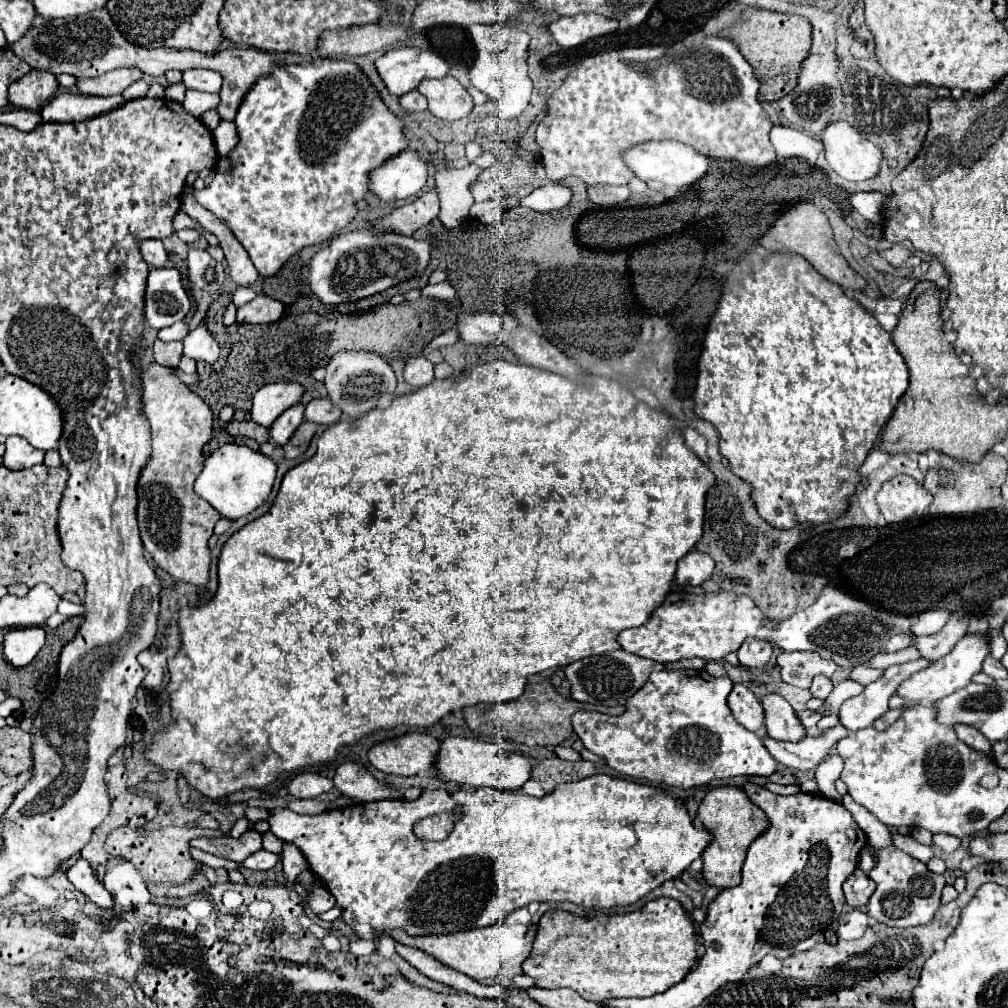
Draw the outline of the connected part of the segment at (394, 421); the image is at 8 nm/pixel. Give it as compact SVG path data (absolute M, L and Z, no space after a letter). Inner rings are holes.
M490 360L478 366L470 366L458 374L452 374L450 378L444 380L434 380L424 388L418 388L410 394L398 396L392 400L388 408L374 408L368 414L356 418L356 420L342 420L332 426L328 426L322 436L318 438L318 452L294 466L282 480L280 492L272 504L272 508L256 518L254 522L246 524L242 530L234 532L228 542L224 544L218 560L218 592L214 600L210 600L206 606L200 608L182 608L178 616L178 624L182 628L182 648L176 654L176 658L168 660L168 670L170 670L170 682L166 690L170 692L170 706L174 712L174 726L162 726L158 736L154 738L152 746L146 746L146 758L164 770L178 770L182 776L186 776L188 784L196 788L198 792L206 794L208 798L222 798L228 796L240 788L262 788L270 784L278 774L290 772L296 768L304 768L306 764L316 764L316 762L326 762L336 756L336 750L346 744L358 742L362 736L368 732L374 732L378 728L394 728L400 724L406 726L432 726L438 722L442 716L460 710L464 706L472 706L478 702L490 702L490 704L502 704L510 702L522 696L526 678L530 674L540 674L548 668L556 666L568 666L574 660L582 660L586 656L596 656L596 654L606 654L612 652L618 646L616 636L622 630L628 628L638 628L646 622L646 618L652 616L652 612L664 602L664 598L670 592L670 586L674 582L674 572L676 564L680 558L684 558L696 542L702 538L702 524L704 524L704 514L706 514L706 494L712 490L716 484L714 474L708 470L708 466L698 458L694 450L686 446L684 432L678 426L678 422L666 414L662 408L650 408L642 400L638 400L630 386L626 382L614 382L612 378L606 376L594 376L586 374L582 382L574 382L566 376L524 366L524 364L512 364L506 360Z

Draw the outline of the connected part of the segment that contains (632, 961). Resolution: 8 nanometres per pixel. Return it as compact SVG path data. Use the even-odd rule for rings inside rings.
M656 898L640 910L612 916L576 916L548 910L540 922L534 948L522 964L540 988L572 988L584 1000L646 998L682 982L698 962L696 924L674 898Z

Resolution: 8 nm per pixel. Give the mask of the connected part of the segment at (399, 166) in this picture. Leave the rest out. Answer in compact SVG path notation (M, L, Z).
M404 150L386 166L374 170L370 190L380 200L406 200L418 194L428 180L428 164L416 150Z

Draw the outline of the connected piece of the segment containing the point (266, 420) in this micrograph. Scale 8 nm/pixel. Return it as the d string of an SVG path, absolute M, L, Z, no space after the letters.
M266 384L252 398L252 420L264 428L270 428L272 422L290 408L296 398L300 400L304 388L292 384Z

